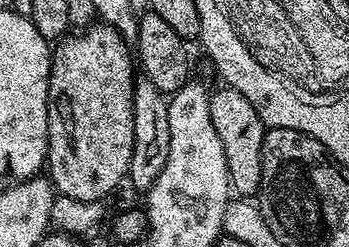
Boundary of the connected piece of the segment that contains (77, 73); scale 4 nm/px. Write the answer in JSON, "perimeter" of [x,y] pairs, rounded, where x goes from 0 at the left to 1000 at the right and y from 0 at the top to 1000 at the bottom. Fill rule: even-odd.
{"perimeter":[[[269,89],[229,134],[201,138],[160,178],[140,259],[135,709],[166,794],[186,789],[232,818],[301,814],[344,749],[347,725],[352,741],[367,713],[378,587],[387,571],[378,502],[384,308],[387,239],[375,219],[372,178],[307,93]]]}

